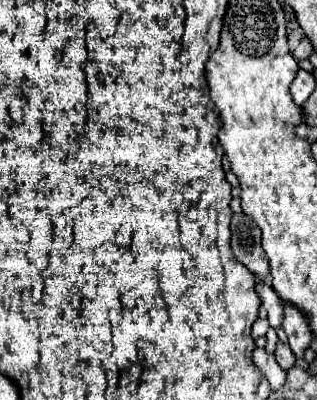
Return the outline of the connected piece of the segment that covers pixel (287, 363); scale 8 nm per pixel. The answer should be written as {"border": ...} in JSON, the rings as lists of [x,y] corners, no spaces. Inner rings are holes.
{"border":[[[283,343],[277,345],[277,349],[275,349],[275,357],[277,357],[277,363],[279,363],[285,371],[291,369],[291,367],[295,365],[295,357],[293,357],[291,349],[289,349],[287,345],[283,345]]]}

